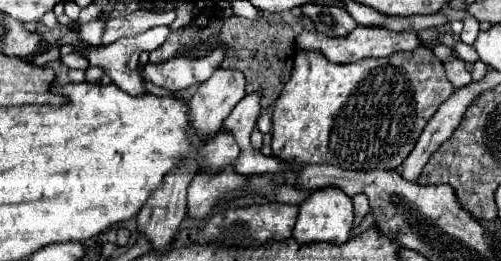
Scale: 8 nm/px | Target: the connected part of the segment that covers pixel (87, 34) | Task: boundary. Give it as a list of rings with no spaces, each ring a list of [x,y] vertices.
[[[101,20],[91,21],[79,28],[80,38],[89,43],[101,44],[104,23]]]

